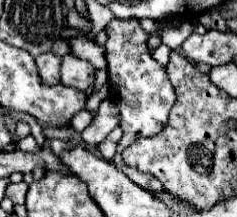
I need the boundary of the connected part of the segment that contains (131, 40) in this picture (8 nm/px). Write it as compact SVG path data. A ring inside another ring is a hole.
M111 19L109 25L105 27L107 31L107 45L105 45L105 57L107 57L107 73L109 73L109 101L113 101L119 109L121 117L121 129L123 137L117 143L117 153L113 163L141 189L151 191L151 193L161 193L163 185L157 181L157 177L149 173L141 173L135 167L129 167L123 161L123 149L137 141L139 137L155 137L159 135L169 121L169 111L175 103L175 89L167 77L167 71L163 65L159 65L147 49L147 39L149 35L141 29L139 21L121 21L121 19Z

